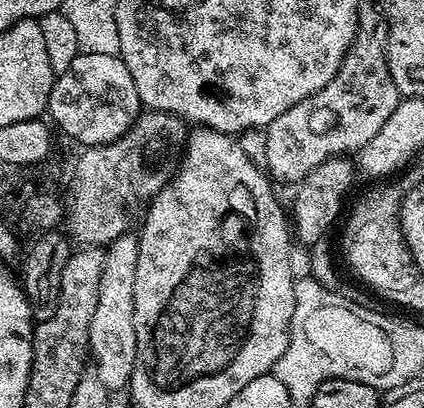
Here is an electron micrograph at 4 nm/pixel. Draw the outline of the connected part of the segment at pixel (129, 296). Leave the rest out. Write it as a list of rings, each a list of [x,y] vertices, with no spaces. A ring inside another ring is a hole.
[[[126,235],[115,239],[105,249],[105,263],[101,267],[101,284],[97,286],[97,306],[91,315],[89,328],[89,351],[92,368],[103,379],[103,387],[111,391],[124,390],[133,378],[133,370],[138,368],[137,341],[139,335],[135,331],[135,267],[137,266],[138,238]]]

